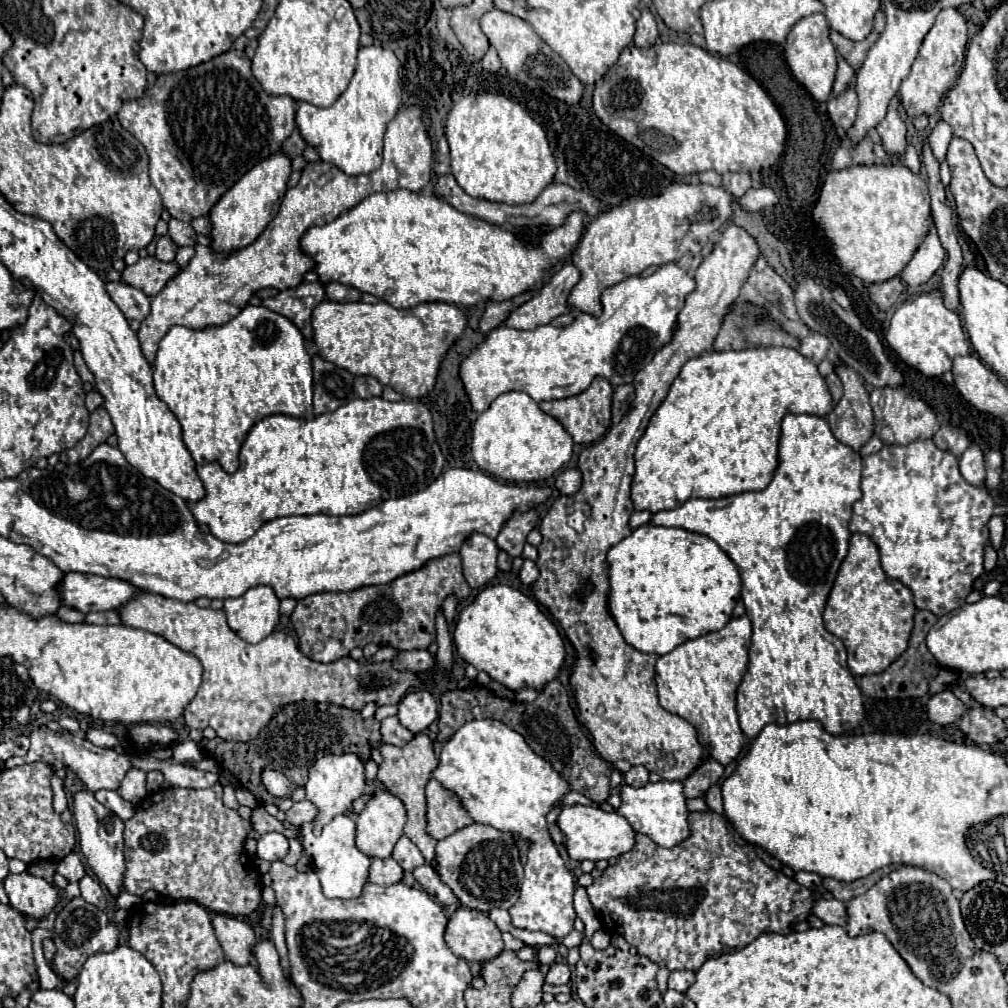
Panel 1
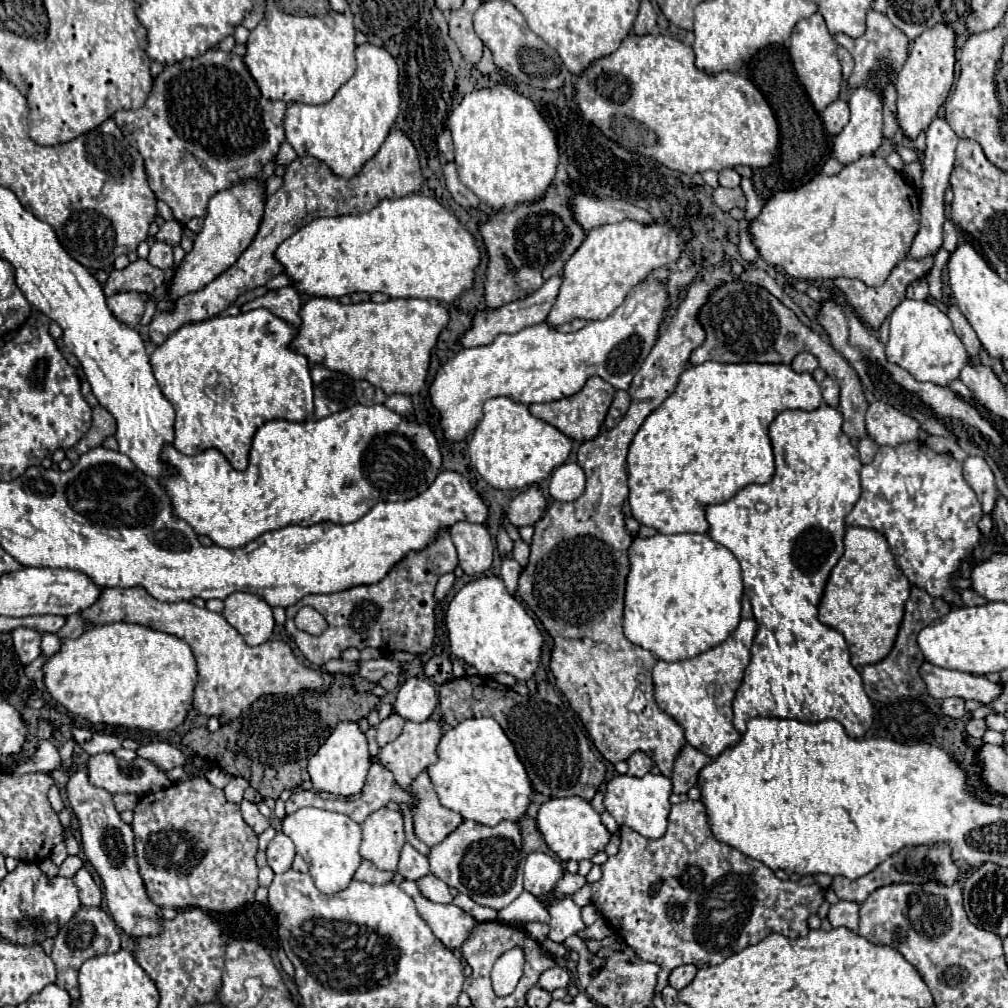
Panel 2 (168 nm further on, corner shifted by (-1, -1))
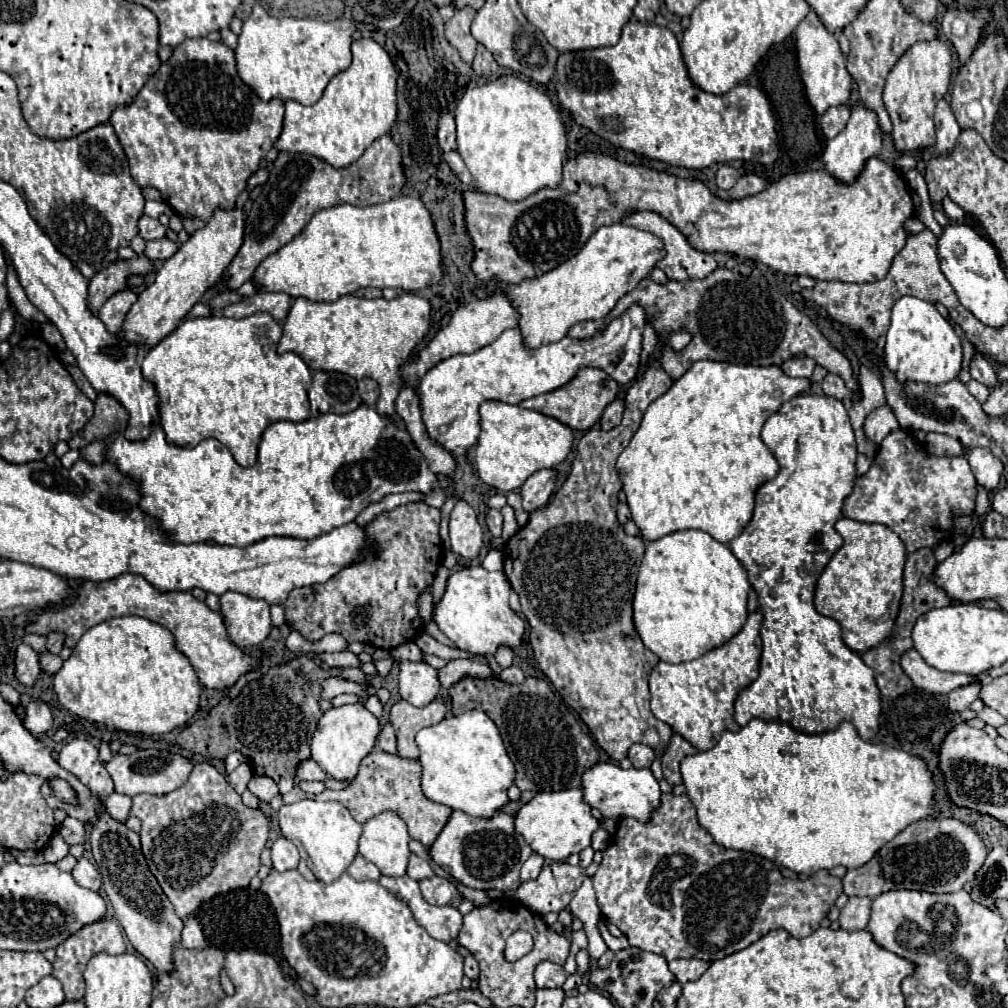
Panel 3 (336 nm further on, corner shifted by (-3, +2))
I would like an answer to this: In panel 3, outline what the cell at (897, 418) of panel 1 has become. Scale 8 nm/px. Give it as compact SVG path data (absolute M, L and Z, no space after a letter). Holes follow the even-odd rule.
M889 406L875 408L871 414L867 414L867 418L863 422L865 438L871 440L873 444L881 444L883 438L895 428L899 428L899 424L897 424L897 418Z

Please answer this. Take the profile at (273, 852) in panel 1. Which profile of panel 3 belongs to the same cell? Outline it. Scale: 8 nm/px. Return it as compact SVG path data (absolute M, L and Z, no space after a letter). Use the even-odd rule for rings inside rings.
M279 836L271 848L271 858L273 858L273 868L279 872L285 870L293 870L299 864L299 850L293 842L289 842L287 838Z

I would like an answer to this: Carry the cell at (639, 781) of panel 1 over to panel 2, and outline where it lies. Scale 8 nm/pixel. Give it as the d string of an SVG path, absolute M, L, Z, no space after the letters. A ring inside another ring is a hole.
M637 751L637 753L633 753L633 755L629 757L627 765L629 765L629 771L627 771L627 773L629 773L631 777L643 777L643 775L647 775L647 773L649 773L649 769L651 769L653 761L649 759L649 755L647 755L647 753Z

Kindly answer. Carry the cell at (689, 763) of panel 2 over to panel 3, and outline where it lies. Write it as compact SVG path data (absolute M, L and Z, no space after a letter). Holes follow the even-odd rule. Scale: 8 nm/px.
M673 734L665 752L661 754L661 766L663 766L663 776L665 780L675 786L675 784L681 784L681 772L679 772L679 762L689 756L689 754L695 754L697 750L679 734Z

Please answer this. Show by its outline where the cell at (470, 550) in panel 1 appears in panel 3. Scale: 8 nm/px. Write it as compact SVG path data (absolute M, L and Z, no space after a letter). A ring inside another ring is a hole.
M459 500L451 512L449 538L451 550L467 560L477 558L483 546L483 530L477 522L477 514L465 500Z

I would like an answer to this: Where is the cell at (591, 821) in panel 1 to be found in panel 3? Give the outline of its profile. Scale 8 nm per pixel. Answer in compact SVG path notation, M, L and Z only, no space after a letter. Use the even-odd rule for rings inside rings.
M561 790L561 792L537 792L531 802L523 804L515 814L515 830L525 838L533 852L545 860L567 860L569 854L581 852L591 846L591 834L599 828L599 820L593 818L589 804L583 802L583 792Z

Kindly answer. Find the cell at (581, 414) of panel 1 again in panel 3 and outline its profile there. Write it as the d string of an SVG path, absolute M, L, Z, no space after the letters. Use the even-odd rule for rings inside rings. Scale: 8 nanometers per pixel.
M581 368L577 372L577 376L573 380L569 380L569 384L565 384L553 392L545 392L541 396L533 396L529 400L523 400L519 406L529 408L529 410L537 410L537 412L547 414L551 418L557 418L559 422L571 426L573 430L589 430L601 418L605 406L615 400L617 390L619 390L619 384L603 370Z

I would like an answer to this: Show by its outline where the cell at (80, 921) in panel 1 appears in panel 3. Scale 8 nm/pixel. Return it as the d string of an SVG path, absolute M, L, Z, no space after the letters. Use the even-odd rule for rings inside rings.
M113 920L93 922L57 946L57 958L53 962L53 976L63 984L67 1000L81 1000L83 998L83 994L85 994L83 970L85 970L87 962L99 952L107 952L107 954L125 954L127 952L123 932L121 932L121 926L117 922L113 922Z

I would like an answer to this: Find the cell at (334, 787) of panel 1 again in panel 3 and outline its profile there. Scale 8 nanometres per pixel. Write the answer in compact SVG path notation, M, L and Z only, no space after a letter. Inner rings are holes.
M363 702L347 704L339 708L329 708L323 712L317 730L311 740L311 758L321 764L321 768L335 780L349 780L357 776L361 760L373 750L375 738L379 734L379 718L373 716Z

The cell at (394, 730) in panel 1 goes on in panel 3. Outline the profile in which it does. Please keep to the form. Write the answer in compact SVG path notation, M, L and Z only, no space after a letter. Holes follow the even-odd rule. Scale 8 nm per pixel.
M385 724L379 732L379 738L377 738L377 744L383 752L389 752L389 754L397 754L397 744L395 744L395 732L393 732L393 726L391 724Z

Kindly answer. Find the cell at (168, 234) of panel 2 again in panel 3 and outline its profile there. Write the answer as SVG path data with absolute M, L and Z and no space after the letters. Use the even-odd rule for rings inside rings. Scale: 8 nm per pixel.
M141 216L141 220L139 220L137 228L139 228L139 236L141 236L143 240L157 240L157 238L165 238L165 232L167 232L167 228L165 228L159 220L149 218L149 216Z

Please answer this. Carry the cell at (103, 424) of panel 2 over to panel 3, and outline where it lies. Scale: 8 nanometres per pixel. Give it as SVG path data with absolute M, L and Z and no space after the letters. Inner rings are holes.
M97 394L93 418L87 422L87 426L81 430L81 434L77 434L69 442L69 446L81 450L81 448L85 448L85 444L89 444L95 438L121 434L127 428L127 420L129 420L129 412L123 408L121 402L117 402L109 394Z

